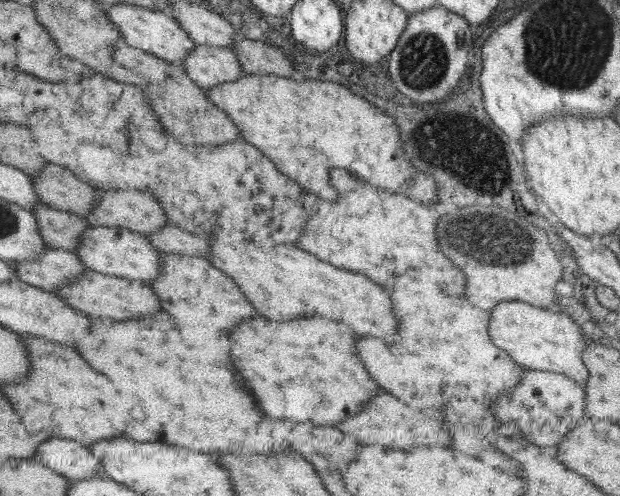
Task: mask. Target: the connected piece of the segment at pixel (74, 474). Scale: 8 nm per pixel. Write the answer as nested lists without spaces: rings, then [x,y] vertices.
[[[49,438],[45,444],[40,444],[32,458],[68,479],[105,477],[99,460],[89,452],[89,447],[70,439]]]

